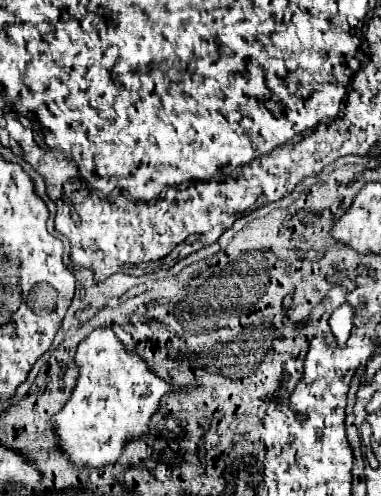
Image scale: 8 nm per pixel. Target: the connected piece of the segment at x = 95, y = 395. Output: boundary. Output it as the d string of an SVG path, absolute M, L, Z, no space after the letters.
M104 326L94 328L78 344L74 362L78 364L76 386L64 408L50 420L60 450L74 466L102 468L114 464L128 442L150 432L148 422L156 408L160 408L162 396L188 390L156 376L146 360L128 350L114 330Z

